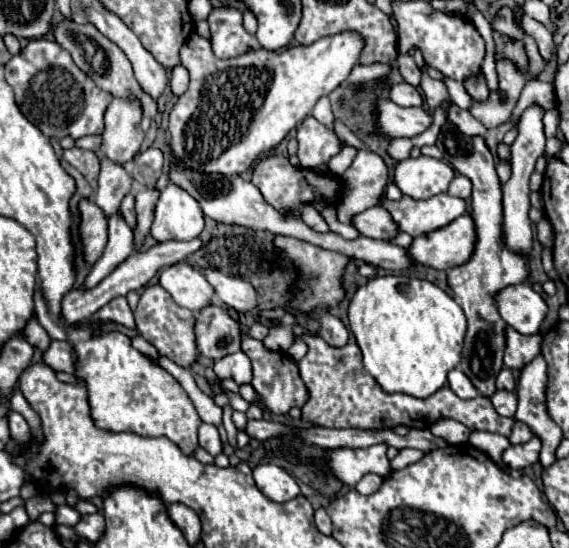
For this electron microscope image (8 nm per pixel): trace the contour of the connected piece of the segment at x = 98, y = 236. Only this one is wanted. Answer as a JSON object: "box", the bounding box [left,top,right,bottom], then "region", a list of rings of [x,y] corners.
{"box":[79,202,107,266],"region":[[[79,202],[79,238],[83,244],[83,260],[93,266],[95,260],[103,254],[107,244],[107,218],[105,214],[91,202]]]}

